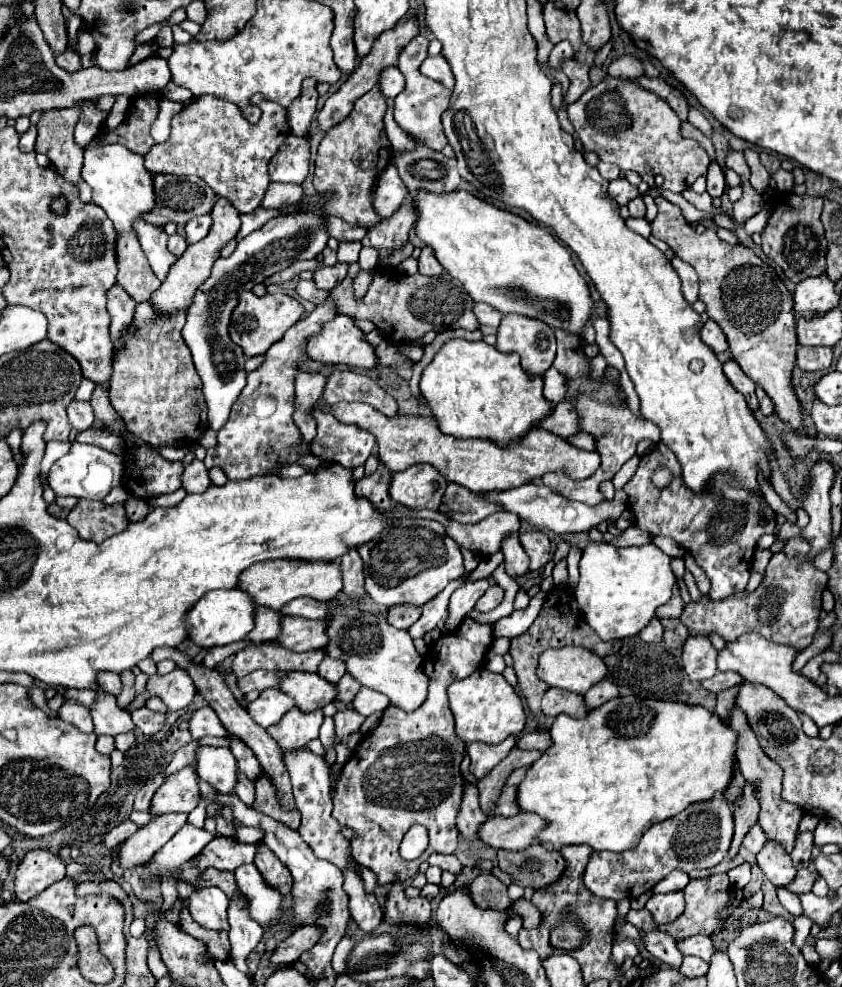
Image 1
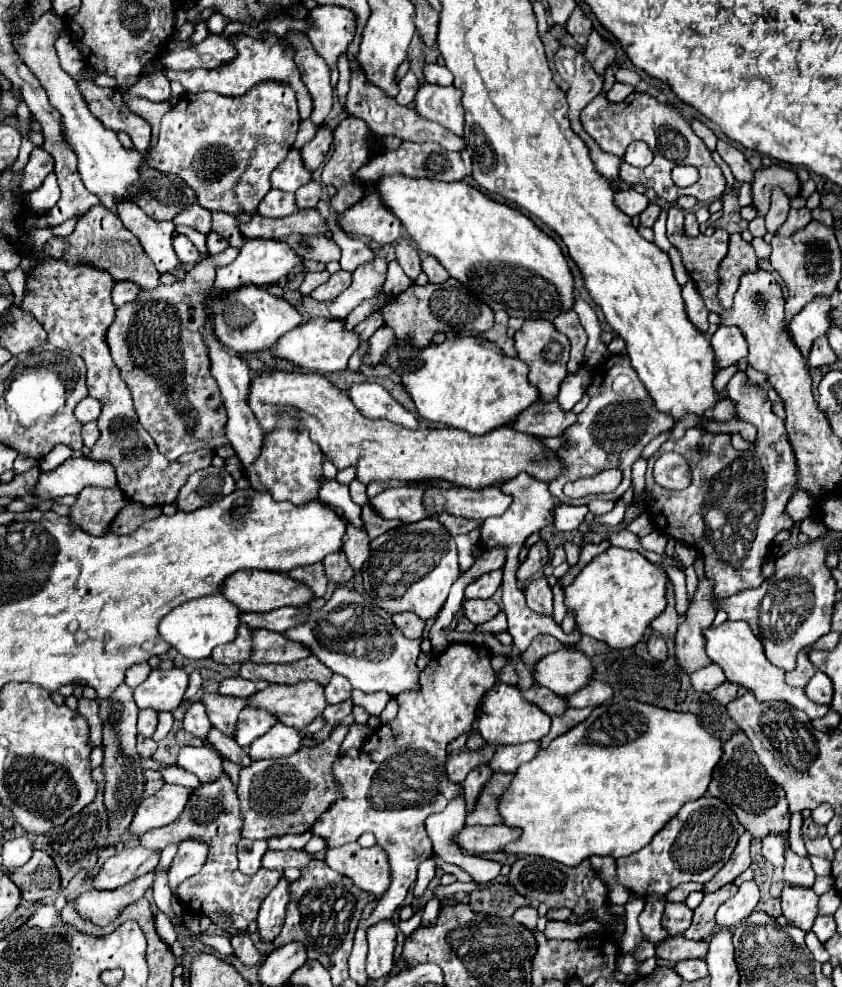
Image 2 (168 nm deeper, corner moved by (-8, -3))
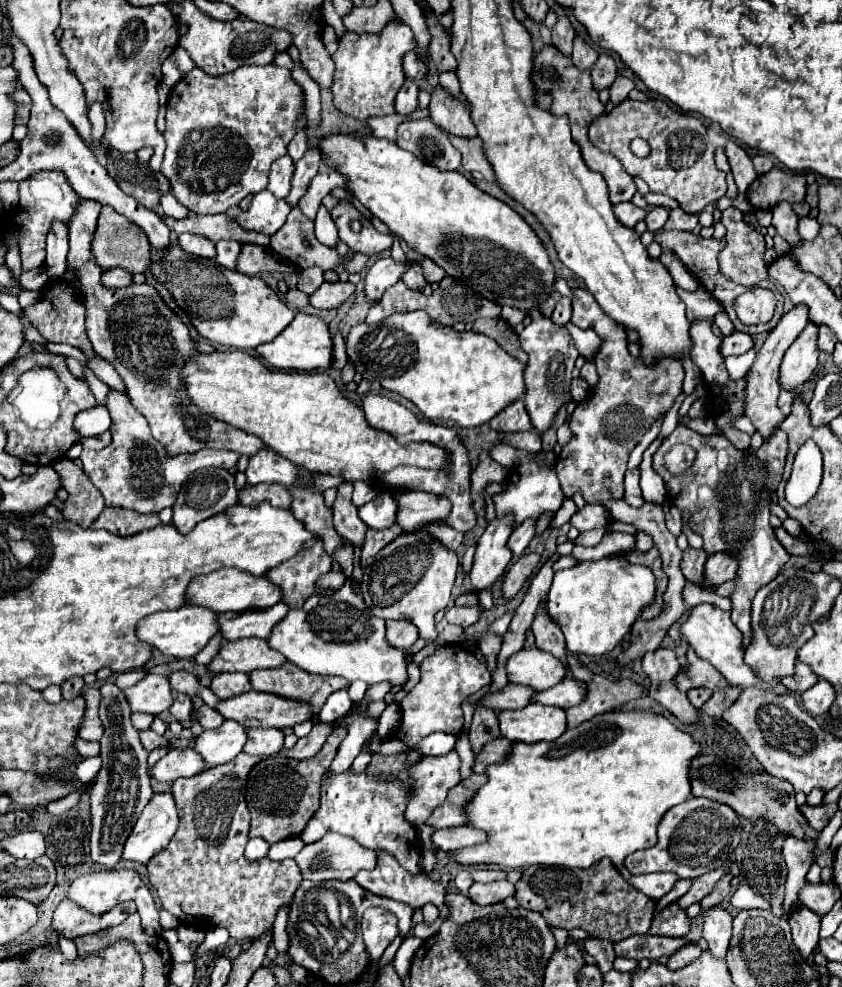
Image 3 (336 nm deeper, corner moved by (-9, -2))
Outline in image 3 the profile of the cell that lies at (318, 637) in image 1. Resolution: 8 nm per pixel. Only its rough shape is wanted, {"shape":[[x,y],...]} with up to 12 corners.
{"shape":[[265,639],[223,641],[209,669],[251,673],[285,665]]}

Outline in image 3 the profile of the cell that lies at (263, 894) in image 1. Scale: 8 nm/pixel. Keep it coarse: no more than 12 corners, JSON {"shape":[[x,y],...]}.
{"shape":[[249,839],[245,857],[259,861],[267,857],[269,843],[263,839]]}

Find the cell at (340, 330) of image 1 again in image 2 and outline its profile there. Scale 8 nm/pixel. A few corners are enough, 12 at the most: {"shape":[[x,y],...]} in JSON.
{"shape":[[318,316],[286,332],[276,358],[324,374],[344,370],[358,336]]}

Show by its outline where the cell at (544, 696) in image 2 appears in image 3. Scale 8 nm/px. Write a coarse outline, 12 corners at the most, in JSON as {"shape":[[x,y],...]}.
{"shape":[[509,683],[503,691],[485,695],[477,705],[501,709],[523,709],[531,705],[525,685]]}

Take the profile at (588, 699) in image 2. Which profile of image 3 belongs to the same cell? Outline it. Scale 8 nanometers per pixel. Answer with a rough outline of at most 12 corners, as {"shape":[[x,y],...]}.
{"shape":[[575,677],[539,691],[537,703],[561,709],[587,699],[587,685]]}

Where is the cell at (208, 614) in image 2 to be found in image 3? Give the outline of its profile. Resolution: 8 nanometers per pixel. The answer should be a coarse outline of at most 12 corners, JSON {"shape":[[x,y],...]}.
{"shape":[[201,605],[161,611],[137,625],[163,655],[193,659],[219,633]]}

